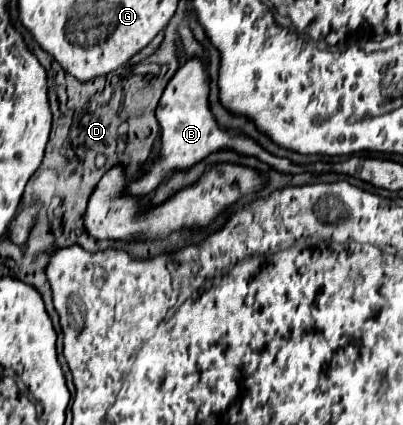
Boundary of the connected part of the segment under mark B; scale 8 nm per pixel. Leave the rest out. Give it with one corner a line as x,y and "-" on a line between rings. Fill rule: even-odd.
191,58
175,72
175,76
169,80
169,84
161,96
161,102
157,106
157,120
161,124
161,150
159,150
157,158
153,160
153,164
129,184
131,196
137,196
137,198
149,196
161,182
171,178
173,172
179,172
179,170
187,172
191,166
195,166
197,162
201,162
203,158
207,158
209,154
219,152
219,150
233,150
241,156
255,156
277,172
285,172
285,174
303,172
303,166
295,166
287,158
271,156
259,144
255,144
251,138
241,136
241,134
231,134
231,132
217,128
217,122
211,114
207,96
209,96
209,80
205,74
205,66
201,60

